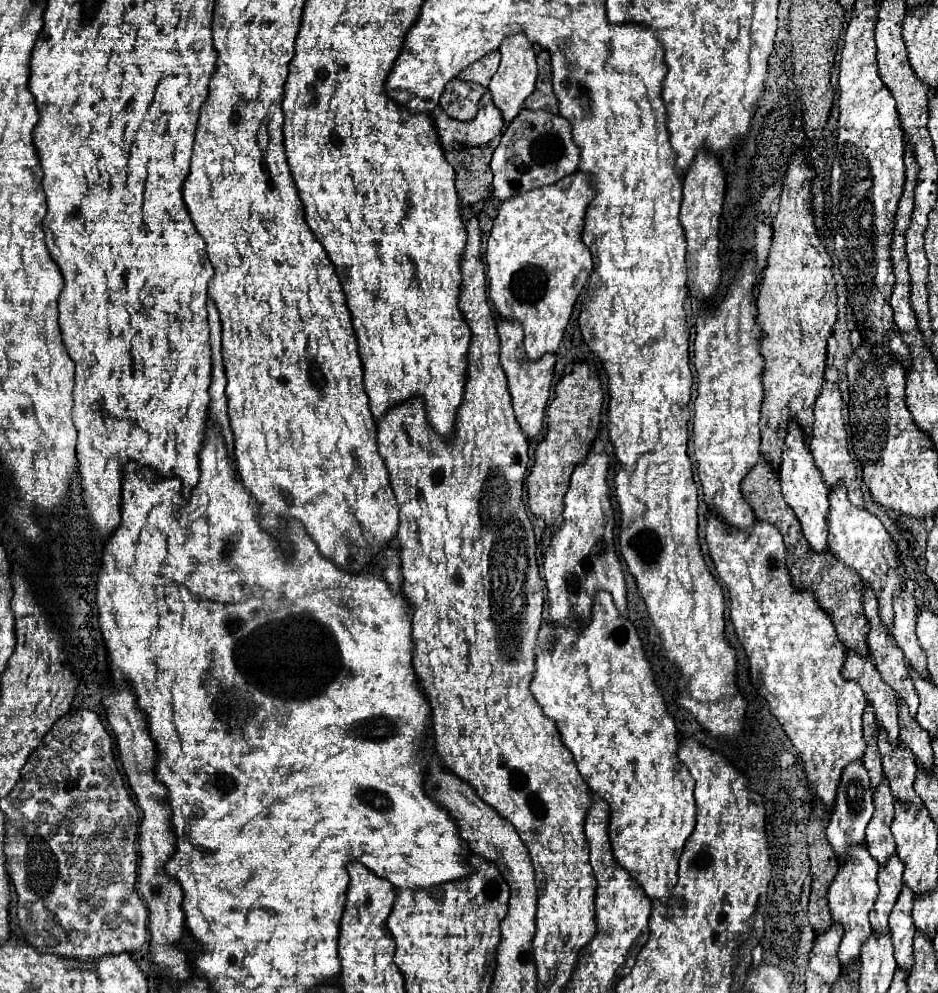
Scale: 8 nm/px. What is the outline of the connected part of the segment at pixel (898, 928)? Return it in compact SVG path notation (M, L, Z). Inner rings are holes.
M904 884L902 892L890 912L890 934L894 944L894 956L900 968L912 968L912 936L916 932L912 922L912 902L914 892Z

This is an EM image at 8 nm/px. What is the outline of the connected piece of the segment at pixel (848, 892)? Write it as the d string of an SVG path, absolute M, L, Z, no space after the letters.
M856 844L848 850L848 860L840 862L838 874L832 880L830 892L828 892L828 904L830 904L830 914L834 922L840 922L844 926L844 936L838 948L838 958L842 966L848 962L856 960L860 954L860 948L864 940L872 934L870 922L868 922L868 912L872 910L876 896L878 896L878 884L876 884L876 874L878 874L878 864L870 856L866 844Z

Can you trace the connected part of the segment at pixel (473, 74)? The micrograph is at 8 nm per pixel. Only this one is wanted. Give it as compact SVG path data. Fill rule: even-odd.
M492 52L484 58L480 58L478 62L470 64L466 70L462 70L458 78L466 80L466 82L476 82L476 84L488 86L488 82L492 80L492 76L498 70L498 64L500 64L500 52Z

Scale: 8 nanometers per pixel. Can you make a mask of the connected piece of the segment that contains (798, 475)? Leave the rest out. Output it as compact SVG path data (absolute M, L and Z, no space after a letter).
M796 420L788 422L788 434L786 434L786 442L782 448L782 464L780 464L780 484L782 484L782 494L786 504L794 510L796 518L802 524L802 532L804 538L810 540L810 546L814 550L826 550L828 546L828 524L826 524L826 516L828 516L828 486L822 478L822 472L816 468L814 464L814 456L806 444L804 432L798 426Z

